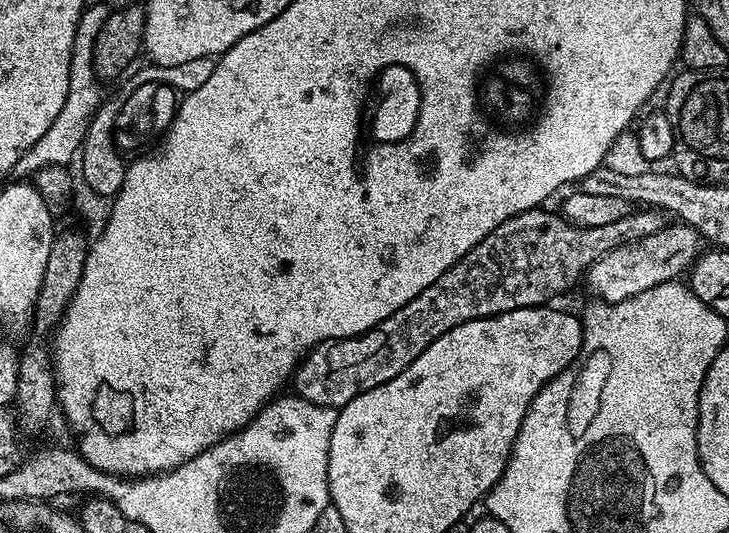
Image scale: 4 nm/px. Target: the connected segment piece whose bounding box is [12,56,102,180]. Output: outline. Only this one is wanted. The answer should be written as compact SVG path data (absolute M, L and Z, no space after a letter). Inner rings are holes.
M76 56L71 60L70 86L67 92L67 102L58 112L58 117L50 124L42 138L28 151L20 156L18 162L12 167L12 176L18 180L26 180L39 169L47 165L67 165L71 160L77 146L83 143L84 136L89 132L90 122L93 120L96 109L101 107L102 100L98 92L99 81L93 72L93 62L88 62L88 56Z

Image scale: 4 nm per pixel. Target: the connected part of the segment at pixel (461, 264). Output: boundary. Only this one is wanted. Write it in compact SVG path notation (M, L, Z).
M532 207L528 211L519 212L506 222L502 222L474 250L466 253L461 260L438 282L426 286L418 298L406 302L402 310L390 314L378 326L374 326L369 332L363 332L360 336L346 336L335 342L319 344L317 348L304 358L300 367L294 373L295 391L309 400L312 404L322 404L326 408L339 410L346 402L350 402L358 394L370 390L374 386L382 386L382 382L390 382L390 378L398 378L430 342L442 338L454 326L471 320L481 320L484 316L496 316L499 312L509 312L515 308L534 308L547 305L555 296L560 296L580 275L587 273L594 262L598 262L610 250L622 246L626 242L634 242L638 238L646 238L657 232L659 228L665 227L666 220L659 211L650 212L629 211L627 216L618 218L606 226L590 226L583 228L563 215L555 216L552 212L543 212L543 207Z

